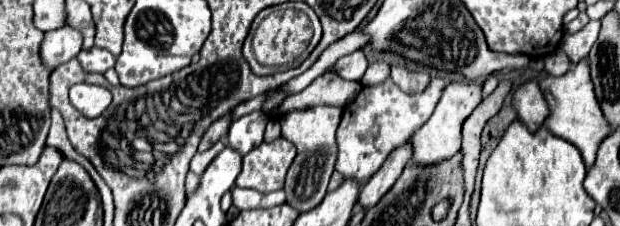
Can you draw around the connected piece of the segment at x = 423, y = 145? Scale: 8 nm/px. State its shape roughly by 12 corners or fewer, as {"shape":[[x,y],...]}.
{"shape":[[475,81],[445,87],[413,133],[411,163],[439,163],[461,149],[461,127],[481,103]]}

